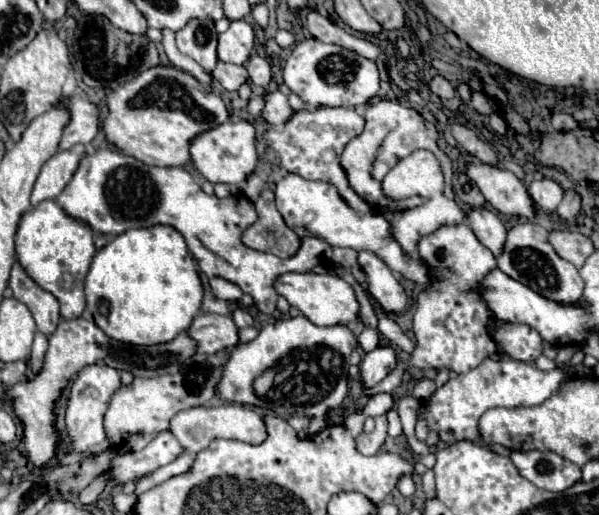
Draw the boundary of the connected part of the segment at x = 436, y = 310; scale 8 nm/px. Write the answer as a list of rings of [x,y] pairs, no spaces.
[[[444,224],[442,228],[422,236],[422,240],[418,242],[418,252],[422,260],[432,268],[434,282],[418,296],[418,310],[414,314],[416,350],[412,352],[410,360],[400,360],[398,368],[392,370],[378,384],[382,388],[390,388],[386,392],[392,392],[402,384],[402,374],[408,366],[416,366],[422,370],[448,368],[458,374],[464,374],[476,368],[484,358],[502,358],[498,344],[492,338],[494,324],[502,322],[494,320],[482,296],[476,292],[480,280],[492,268],[496,268],[494,254],[478,242],[472,228],[466,224]]]

